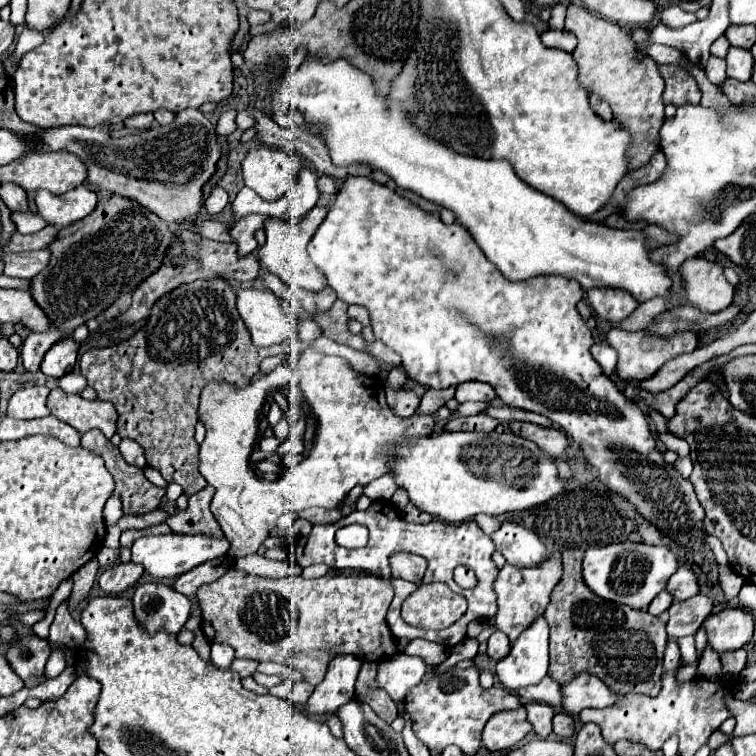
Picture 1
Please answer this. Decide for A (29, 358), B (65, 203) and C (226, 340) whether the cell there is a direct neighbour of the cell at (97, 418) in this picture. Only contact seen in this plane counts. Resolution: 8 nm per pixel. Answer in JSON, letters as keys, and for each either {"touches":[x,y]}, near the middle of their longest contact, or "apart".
{"A":"apart","B":"apart","C":{"touches":[114,408]}}

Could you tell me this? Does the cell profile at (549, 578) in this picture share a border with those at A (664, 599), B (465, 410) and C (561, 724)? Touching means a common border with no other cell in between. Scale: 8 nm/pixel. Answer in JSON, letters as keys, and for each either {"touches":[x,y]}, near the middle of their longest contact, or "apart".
{"A":"apart","B":"apart","C":"apart"}

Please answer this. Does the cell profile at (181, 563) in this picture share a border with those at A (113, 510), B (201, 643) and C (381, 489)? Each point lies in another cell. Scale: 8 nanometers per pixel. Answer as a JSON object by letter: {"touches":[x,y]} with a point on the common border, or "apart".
{"A":"apart","B":"apart","C":"apart"}

